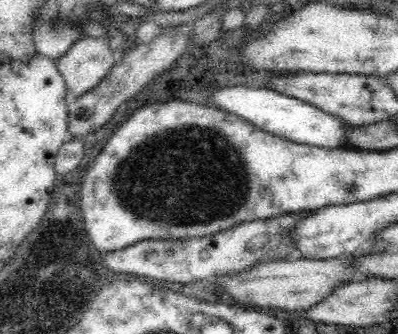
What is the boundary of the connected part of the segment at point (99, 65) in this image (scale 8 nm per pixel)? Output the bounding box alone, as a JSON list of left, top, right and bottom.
[55,37,114,99]

